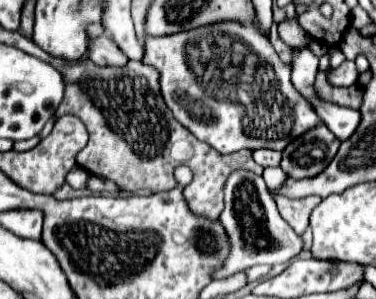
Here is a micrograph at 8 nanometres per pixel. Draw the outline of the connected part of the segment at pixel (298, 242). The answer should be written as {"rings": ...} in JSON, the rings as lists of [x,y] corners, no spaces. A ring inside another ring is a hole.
{"rings":[[[237,170],[229,176],[225,184],[225,210],[221,214],[221,224],[225,228],[231,250],[225,258],[225,264],[215,270],[215,274],[211,274],[213,280],[227,278],[255,264],[285,264],[303,250],[303,238],[295,234],[295,230],[291,230],[291,226],[279,216],[277,204],[269,194],[263,178],[249,170]]]}

